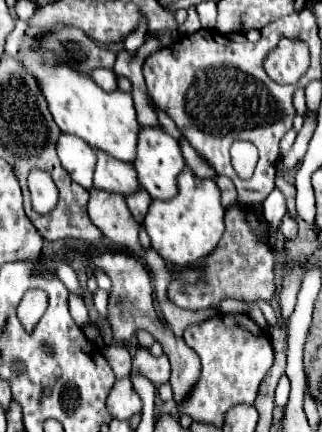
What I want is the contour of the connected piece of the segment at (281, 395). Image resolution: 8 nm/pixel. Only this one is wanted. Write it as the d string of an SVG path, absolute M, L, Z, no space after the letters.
M283 375L281 379L279 379L279 385L277 385L277 391L275 391L275 405L277 407L285 407L287 405L287 397L289 397L289 377L287 375Z

